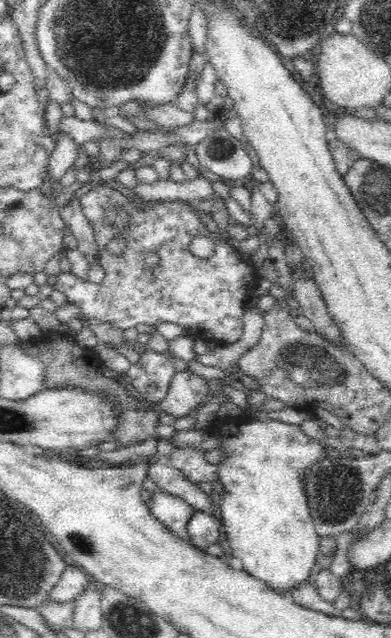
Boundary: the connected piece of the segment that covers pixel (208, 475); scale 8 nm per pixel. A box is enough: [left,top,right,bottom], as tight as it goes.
[168,446,218,482]

